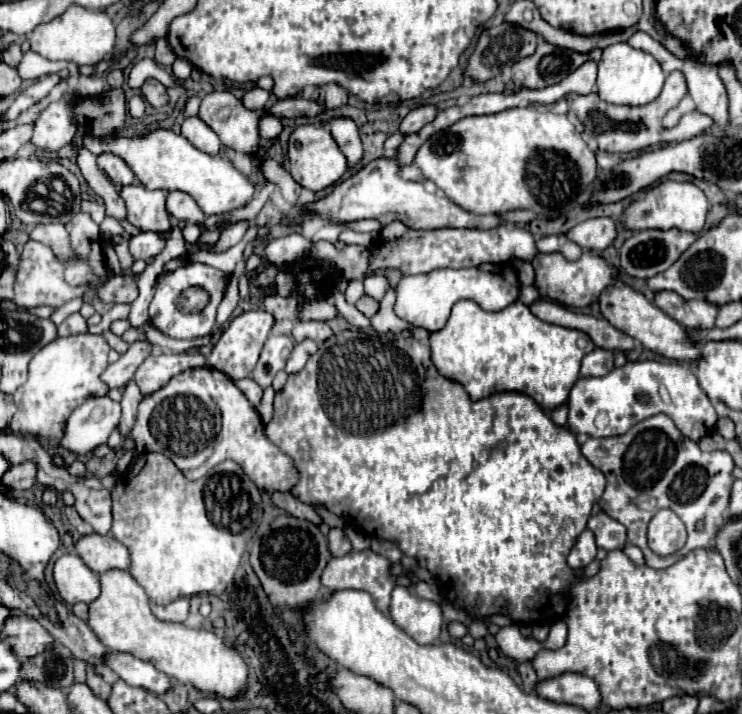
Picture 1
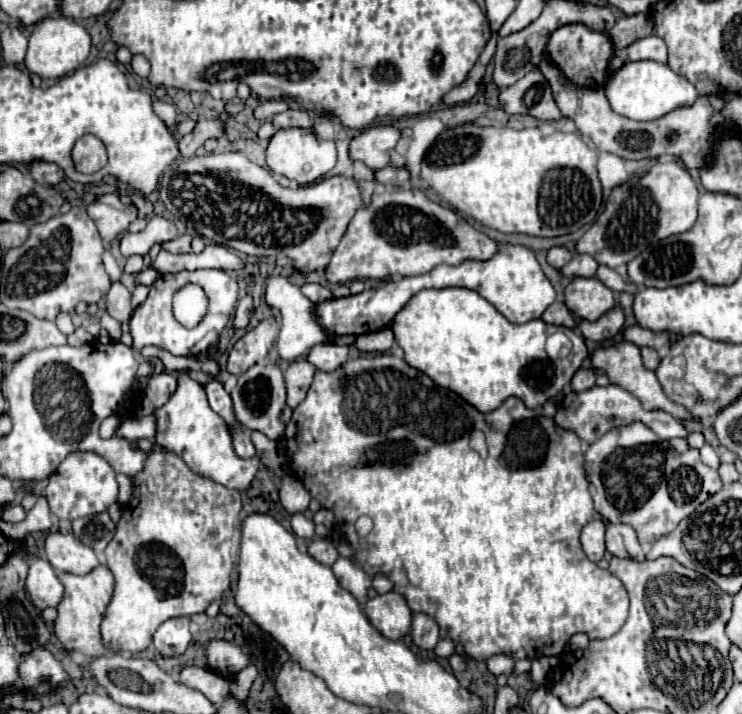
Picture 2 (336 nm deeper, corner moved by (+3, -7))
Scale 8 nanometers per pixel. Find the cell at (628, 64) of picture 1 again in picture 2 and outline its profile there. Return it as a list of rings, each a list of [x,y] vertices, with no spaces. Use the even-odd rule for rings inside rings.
[[[629,61],[625,63],[619,71],[615,71],[609,81],[605,83],[605,95],[609,99],[609,105],[613,107],[615,113],[627,117],[627,119],[635,119],[635,121],[653,121],[663,117],[665,113],[681,107],[681,105],[691,105],[697,99],[697,89],[693,87],[693,83],[689,83],[683,75],[677,75],[675,71],[671,71],[667,65],[661,65],[657,61]]]

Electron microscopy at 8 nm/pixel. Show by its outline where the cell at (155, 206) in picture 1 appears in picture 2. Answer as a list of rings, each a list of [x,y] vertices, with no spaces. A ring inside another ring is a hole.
[[[99,195],[89,207],[89,217],[95,221],[105,247],[109,247],[111,239],[125,233],[131,221],[137,217],[137,211],[133,205],[123,205],[117,195]]]

